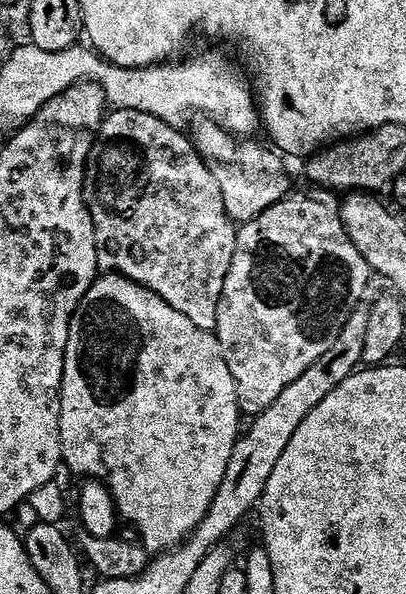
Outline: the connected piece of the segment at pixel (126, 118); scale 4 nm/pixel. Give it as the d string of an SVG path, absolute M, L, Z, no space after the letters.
M139 110L110 111L101 122L85 168L85 205L95 226L97 267L102 273L126 276L150 288L183 318L191 318L199 330L216 333L219 302L231 258L235 258L239 228L229 219L219 182L215 182L192 139L177 131L181 130Z

